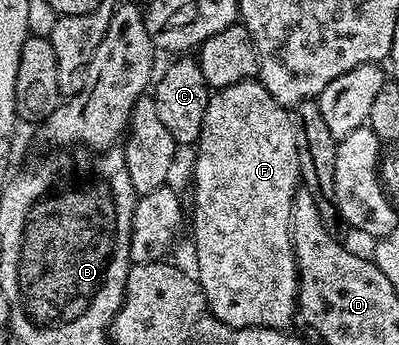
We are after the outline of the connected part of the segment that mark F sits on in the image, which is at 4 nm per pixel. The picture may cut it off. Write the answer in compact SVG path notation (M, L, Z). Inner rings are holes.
M254 78L252 80L244 80L238 84L232 84L226 88L218 88L210 95L209 105L207 106L207 114L203 118L203 130L201 131L201 137L197 139L195 145L195 151L197 151L197 161L193 164L193 244L197 247L197 269L195 269L195 275L198 280L201 281L201 288L205 291L205 297L209 303L209 310L213 313L213 316L217 320L227 322L227 326L235 326L236 328L284 328L288 329L289 324L299 312L299 293L301 291L301 281L297 273L297 254L293 244L293 199L297 196L297 190L302 183L301 178L301 137L299 135L299 125L295 119L294 113L290 111L286 105L280 104L279 101L274 98L271 93L268 92L264 86L262 86L260 79Z

